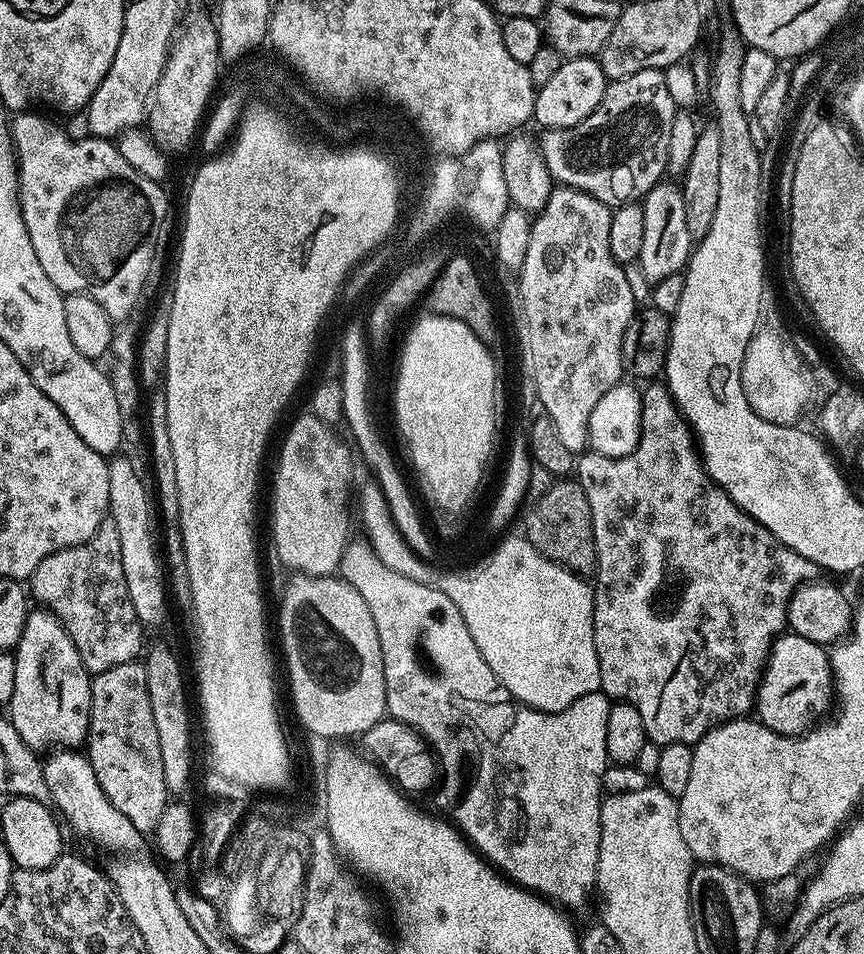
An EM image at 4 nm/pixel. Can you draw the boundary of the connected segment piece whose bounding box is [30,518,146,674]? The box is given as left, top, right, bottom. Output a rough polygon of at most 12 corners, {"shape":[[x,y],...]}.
{"shape":[[106,518],[30,577],[89,673],[144,644]]}

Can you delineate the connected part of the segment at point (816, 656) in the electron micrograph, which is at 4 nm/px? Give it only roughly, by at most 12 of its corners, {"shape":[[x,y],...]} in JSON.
{"shape":[[772,642],[755,719],[802,736],[833,703],[825,645]]}

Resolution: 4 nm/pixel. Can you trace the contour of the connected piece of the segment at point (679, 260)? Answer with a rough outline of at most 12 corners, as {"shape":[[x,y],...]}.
{"shape":[[681,185],[642,197],[638,269],[656,284],[694,251]]}

